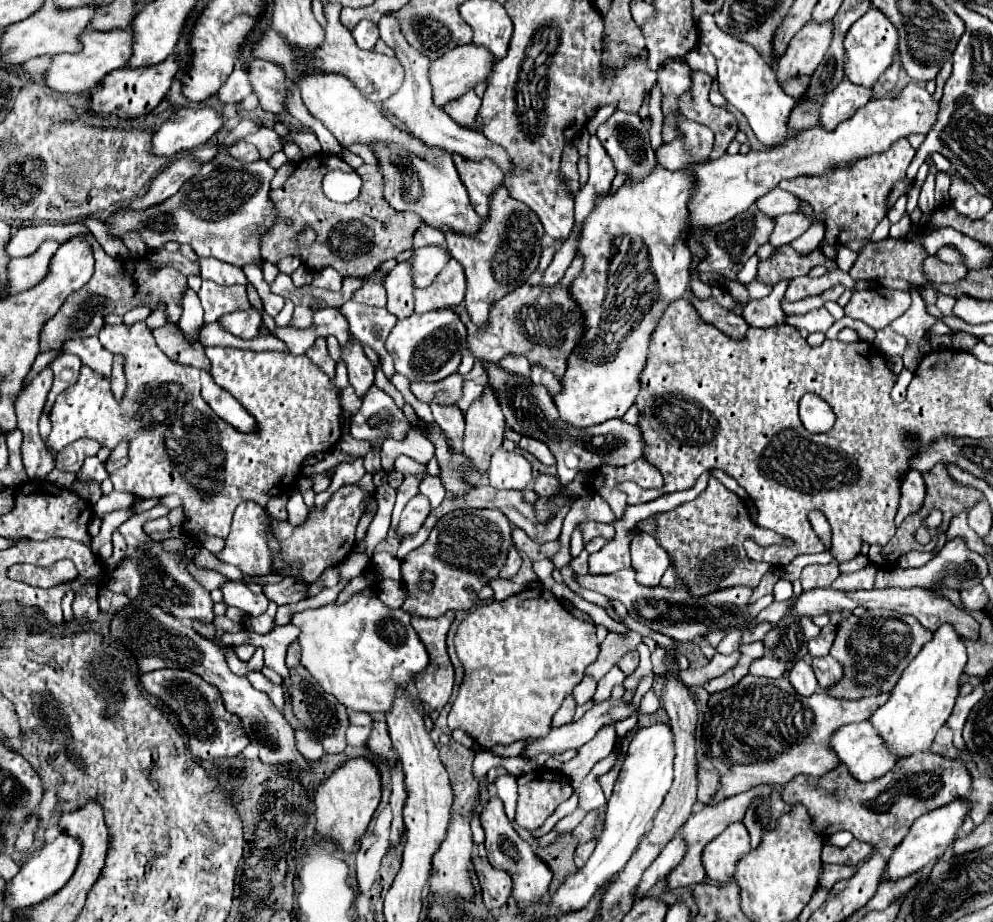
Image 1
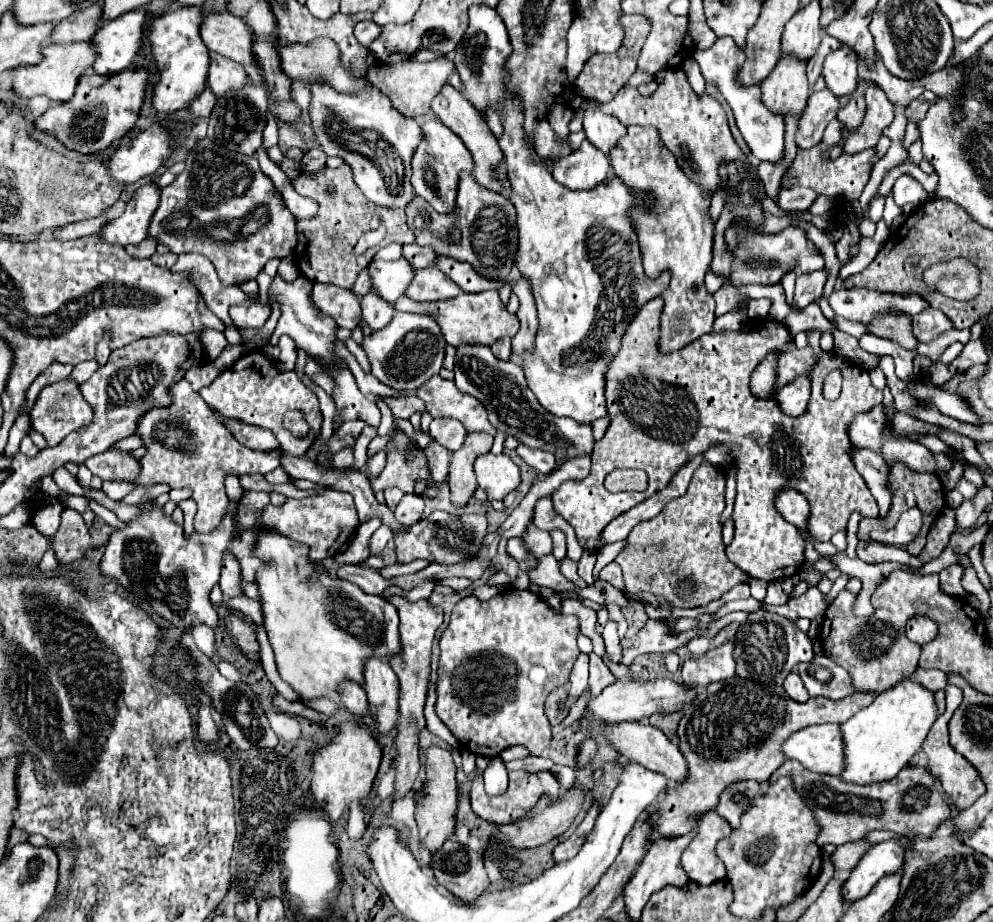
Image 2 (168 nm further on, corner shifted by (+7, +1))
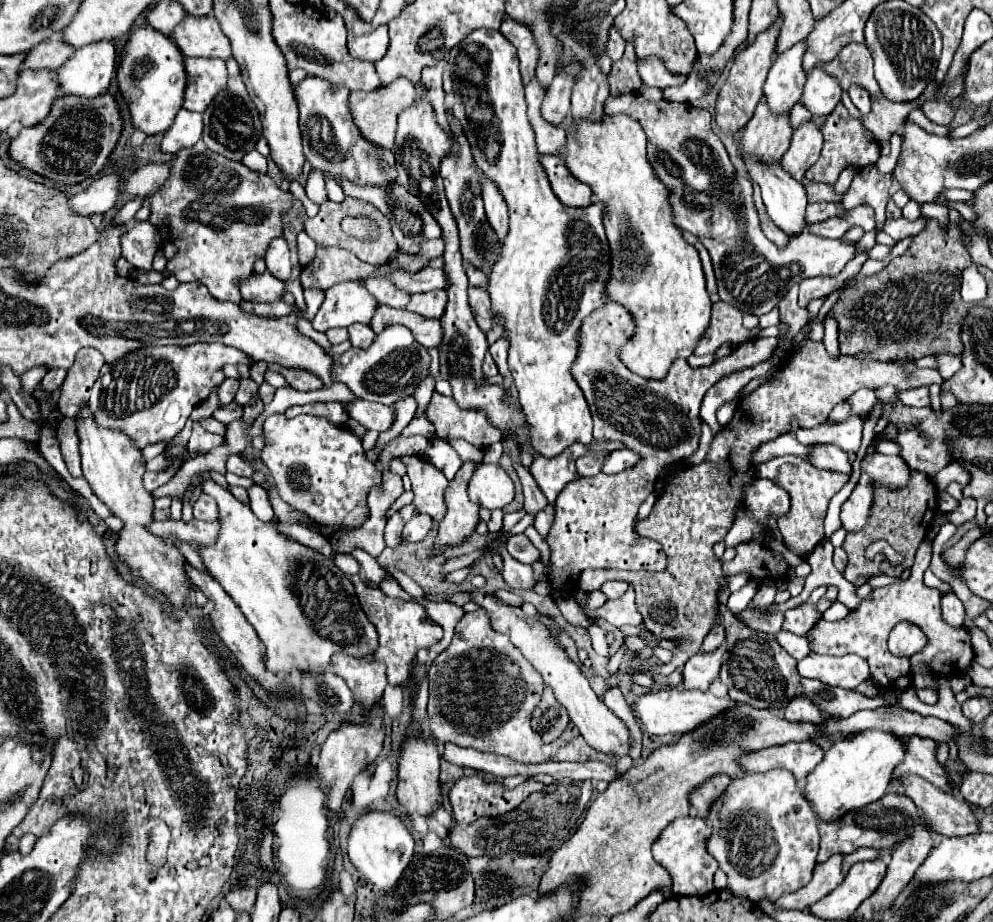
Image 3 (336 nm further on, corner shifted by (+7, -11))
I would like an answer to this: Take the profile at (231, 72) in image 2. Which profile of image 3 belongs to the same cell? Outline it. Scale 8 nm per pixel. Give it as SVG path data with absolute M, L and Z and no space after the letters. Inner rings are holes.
M186 58L188 84L184 90L184 110L204 112L212 98L226 86L228 70L220 58Z

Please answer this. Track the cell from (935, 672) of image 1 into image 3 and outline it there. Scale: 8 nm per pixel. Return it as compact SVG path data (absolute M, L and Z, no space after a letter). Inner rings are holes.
M870 730L852 740L840 738L826 750L824 760L806 778L802 796L808 800L818 820L834 822L850 810L880 800L890 784L892 770L900 760L904 760L904 744L892 732Z

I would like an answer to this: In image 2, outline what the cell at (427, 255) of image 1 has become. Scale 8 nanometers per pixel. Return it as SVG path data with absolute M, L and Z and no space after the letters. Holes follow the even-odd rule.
M404 256L392 262L384 262L384 260L370 262L372 288L376 288L380 296L388 302L396 302L400 296L404 296L408 284L412 282L414 272L416 268Z

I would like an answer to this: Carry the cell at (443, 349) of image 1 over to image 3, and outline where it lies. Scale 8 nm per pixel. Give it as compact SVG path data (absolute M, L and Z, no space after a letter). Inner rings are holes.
M388 326L376 336L370 348L350 348L340 354L332 364L332 376L362 400L394 406L400 398L416 392L418 384L428 376L428 366L430 356L426 348L414 340L412 332L404 326Z

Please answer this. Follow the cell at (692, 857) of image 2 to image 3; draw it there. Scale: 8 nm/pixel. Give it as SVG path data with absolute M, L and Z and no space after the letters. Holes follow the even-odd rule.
M682 816L672 820L672 824L668 824L658 840L652 846L652 856L656 858L656 862L660 862L660 866L664 866L668 870L668 874L672 876L672 892L676 896L704 896L708 892L714 890L712 884L712 876L718 870L718 862L706 852L704 840L710 836L710 828L706 824L706 820L702 818L692 818L692 816Z

